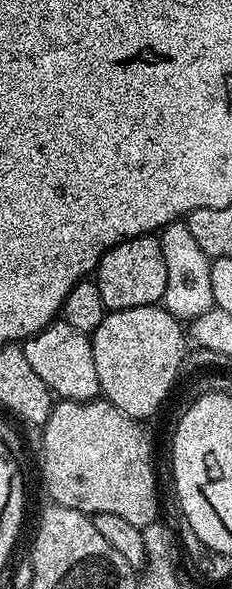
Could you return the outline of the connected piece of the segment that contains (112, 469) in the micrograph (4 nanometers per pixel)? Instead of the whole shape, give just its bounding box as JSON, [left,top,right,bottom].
[40,401,160,528]

